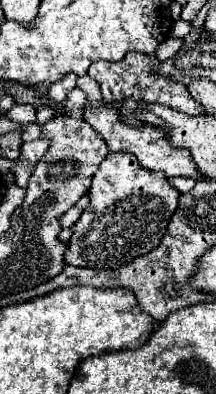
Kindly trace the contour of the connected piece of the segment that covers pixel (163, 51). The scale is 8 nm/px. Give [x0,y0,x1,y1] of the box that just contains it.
[152,37,184,61]

